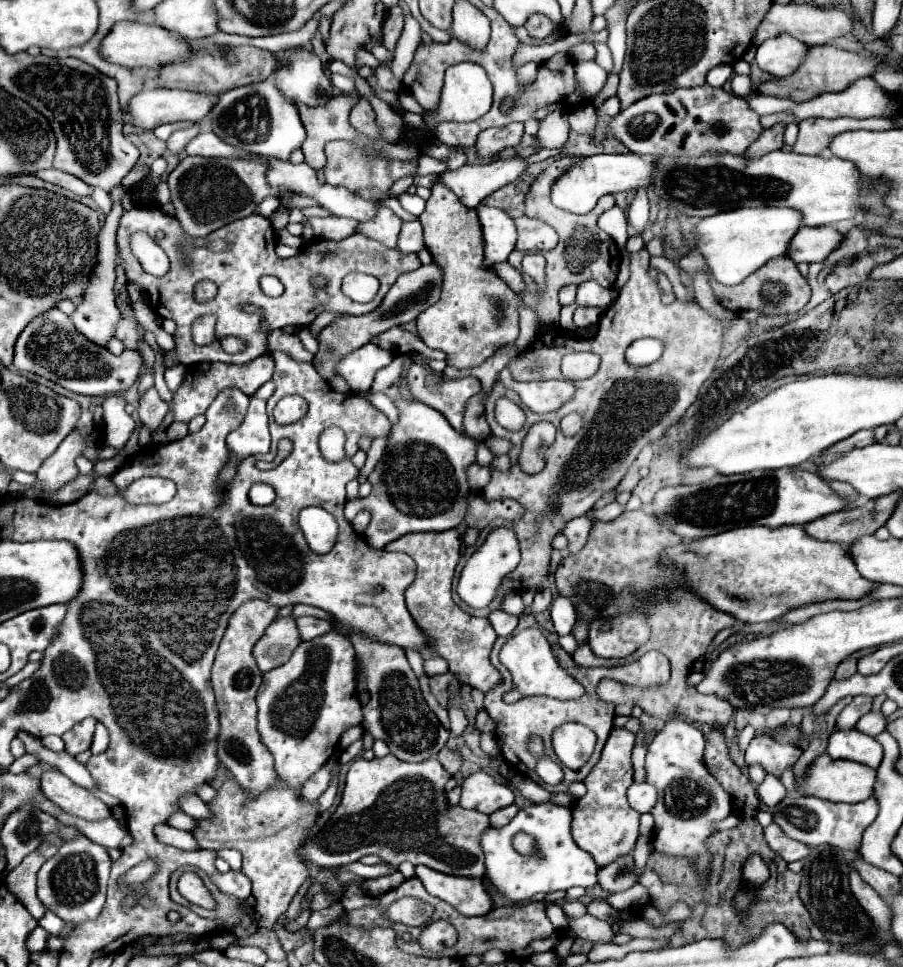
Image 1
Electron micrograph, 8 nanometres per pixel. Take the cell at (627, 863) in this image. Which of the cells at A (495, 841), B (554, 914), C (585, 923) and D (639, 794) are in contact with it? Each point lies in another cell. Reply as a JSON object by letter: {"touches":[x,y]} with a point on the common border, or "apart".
{"A":{"touches":[597,875]},"B":"apart","C":"apart","D":"apart"}

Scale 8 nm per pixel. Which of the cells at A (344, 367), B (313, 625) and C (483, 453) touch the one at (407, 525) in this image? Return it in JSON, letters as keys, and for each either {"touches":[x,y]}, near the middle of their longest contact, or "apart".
{"A":{"touches":[374,376]},"B":"apart","C":{"touches":[475,448]}}

